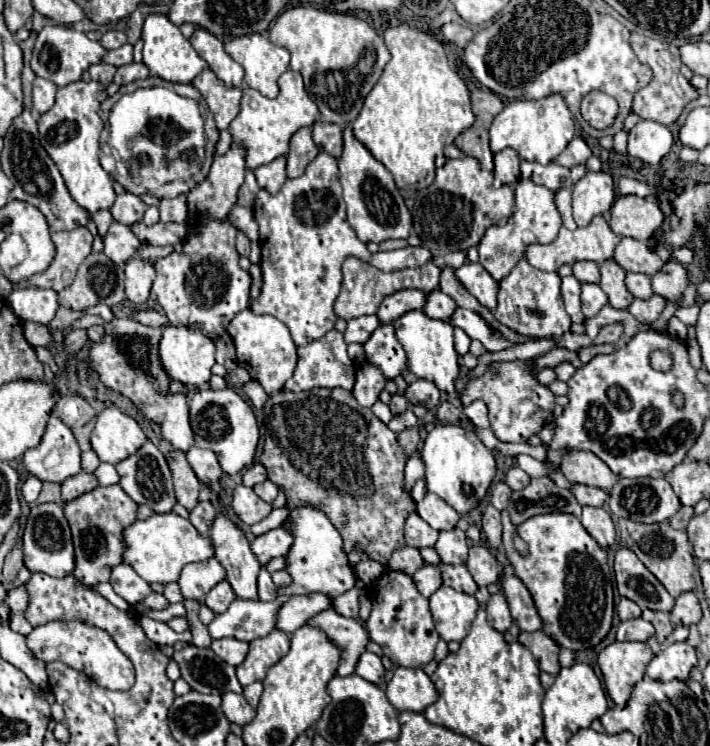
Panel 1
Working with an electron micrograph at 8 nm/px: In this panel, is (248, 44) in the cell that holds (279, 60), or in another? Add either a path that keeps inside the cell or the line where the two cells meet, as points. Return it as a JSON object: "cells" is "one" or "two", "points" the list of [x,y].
{"cells":"one","points":[[263,58]]}

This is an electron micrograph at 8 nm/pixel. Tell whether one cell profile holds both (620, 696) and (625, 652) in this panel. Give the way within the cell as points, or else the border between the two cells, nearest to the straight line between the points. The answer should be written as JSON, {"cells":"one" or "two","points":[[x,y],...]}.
{"cells":"one","points":[[621,674]]}

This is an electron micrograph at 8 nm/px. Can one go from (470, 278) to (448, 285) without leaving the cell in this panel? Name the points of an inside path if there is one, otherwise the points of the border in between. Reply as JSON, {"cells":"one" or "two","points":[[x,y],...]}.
{"cells":"two","points":[[454,270],[454,278],[457,278],[458,282],[461,282],[461,285],[474,298],[477,298],[481,305],[488,307],[493,312]]}

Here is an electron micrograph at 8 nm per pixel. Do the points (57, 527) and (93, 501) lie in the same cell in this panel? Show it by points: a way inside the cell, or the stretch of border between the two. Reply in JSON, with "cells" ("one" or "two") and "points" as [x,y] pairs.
{"cells":"two","points":[[64,506],[64,514],[67,518],[72,533],[72,542],[74,547],[73,574]]}

